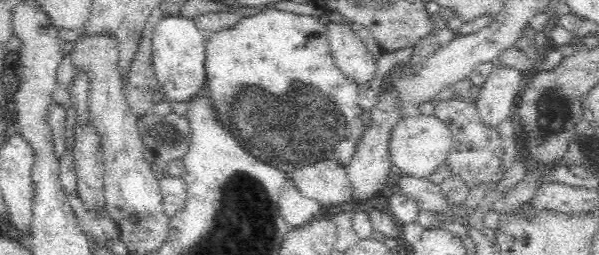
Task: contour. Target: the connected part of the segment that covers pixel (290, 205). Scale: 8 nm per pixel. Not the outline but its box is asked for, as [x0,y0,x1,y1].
[278,176,322,227]

